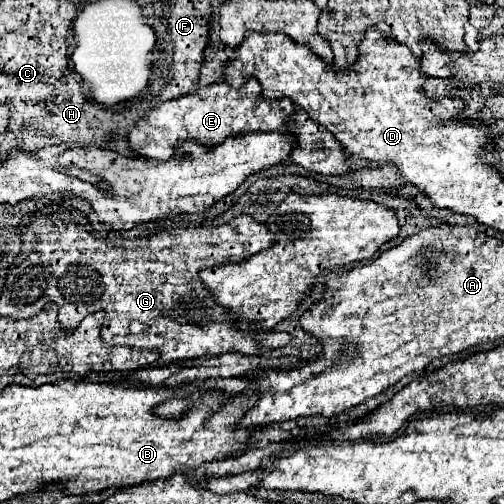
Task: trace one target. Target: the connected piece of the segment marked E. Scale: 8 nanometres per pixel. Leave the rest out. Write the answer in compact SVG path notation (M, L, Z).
M249 78L241 88L233 88L231 84L219 82L197 88L189 94L167 100L155 106L153 110L147 110L145 116L129 130L127 144L139 156L171 158L171 150L175 148L175 142L183 142L183 140L197 140L201 144L217 146L231 134L259 132L259 130L287 132L283 122L293 112L295 112L295 104L289 98L267 102L261 96L261 86L255 78Z

